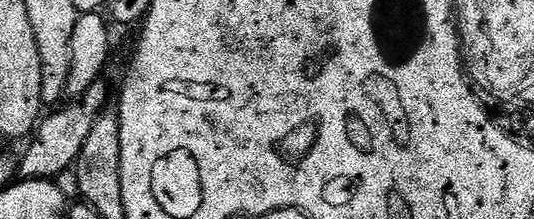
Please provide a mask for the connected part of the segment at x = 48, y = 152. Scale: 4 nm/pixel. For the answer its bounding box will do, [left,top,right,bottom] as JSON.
[19,79,108,181]

